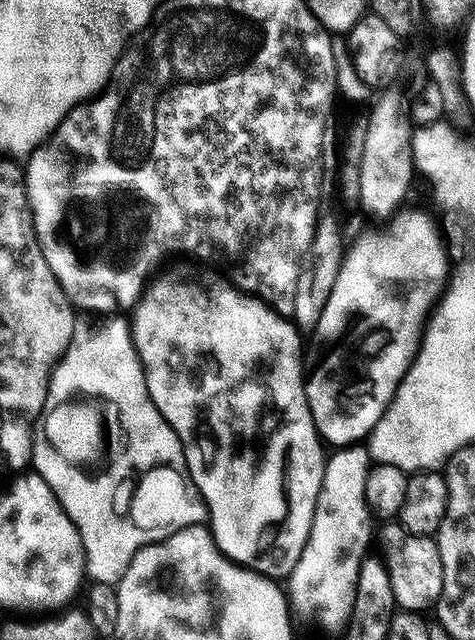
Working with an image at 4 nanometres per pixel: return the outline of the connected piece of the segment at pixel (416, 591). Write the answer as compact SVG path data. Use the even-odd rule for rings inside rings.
M397 522L386 523L384 528L379 552L391 578L394 605L406 612L418 614L424 613L424 608L432 609L443 590L443 562L439 558L436 539L411 534Z

